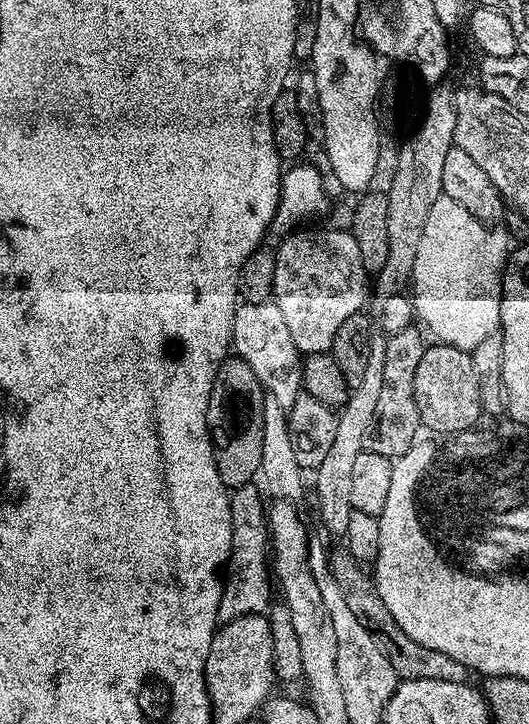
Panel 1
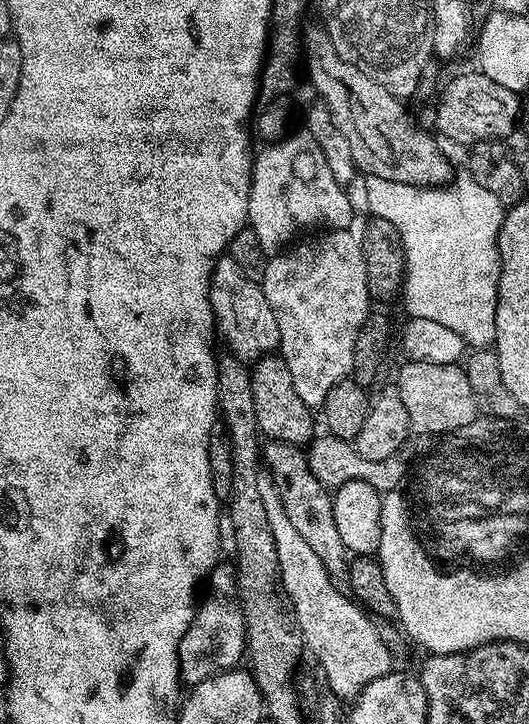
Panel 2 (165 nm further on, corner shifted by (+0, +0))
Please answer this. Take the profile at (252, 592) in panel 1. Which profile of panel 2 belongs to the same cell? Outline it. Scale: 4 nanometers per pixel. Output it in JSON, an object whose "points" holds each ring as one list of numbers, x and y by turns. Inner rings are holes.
{"points":[[217,563,207,577,206,591,199,601,194,618,178,642,180,678,188,686,208,680,217,672,235,669,239,665,236,663,246,656,246,630,244,615,238,603,236,574,231,563,224,563]]}

